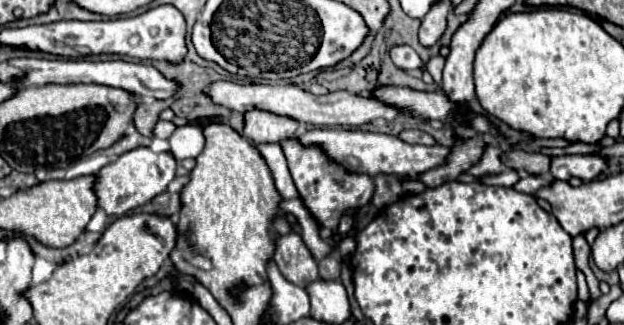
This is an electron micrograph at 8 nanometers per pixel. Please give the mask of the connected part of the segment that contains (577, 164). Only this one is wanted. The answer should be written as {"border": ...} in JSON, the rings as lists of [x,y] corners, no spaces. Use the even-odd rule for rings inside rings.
{"border":[[[592,154],[592,156],[556,156],[552,158],[550,174],[556,180],[570,180],[572,176],[580,178],[582,182],[590,182],[598,178],[608,168],[608,158]]]}

